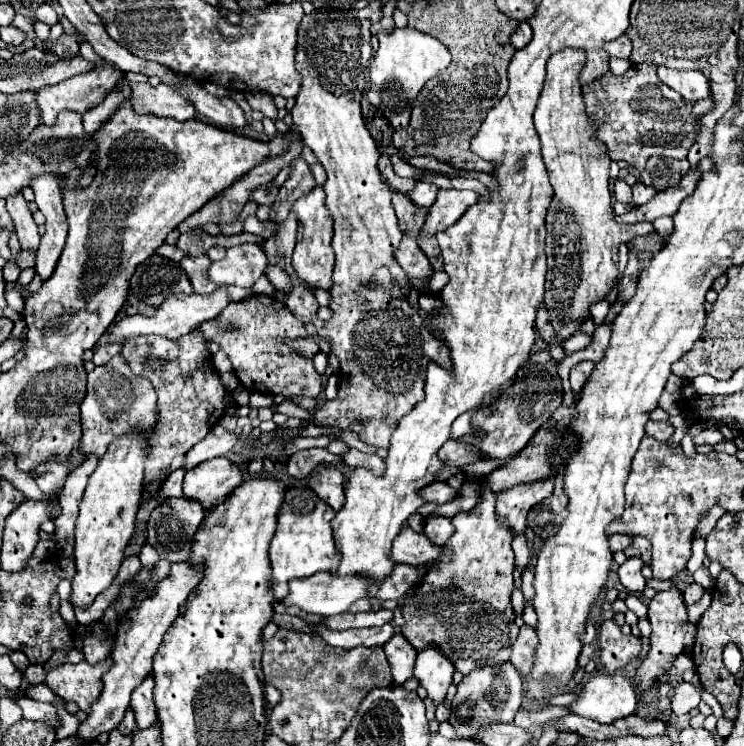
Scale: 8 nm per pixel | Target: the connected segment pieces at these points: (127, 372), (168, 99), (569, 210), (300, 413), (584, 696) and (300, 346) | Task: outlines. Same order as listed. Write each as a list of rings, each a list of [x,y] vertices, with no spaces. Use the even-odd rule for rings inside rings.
[[[121,355],[113,357],[107,365],[95,367],[87,375],[87,395],[81,403],[81,427],[83,437],[79,439],[75,451],[83,457],[95,455],[101,459],[113,439],[125,435],[127,431],[139,427],[145,435],[149,435],[155,427],[157,419],[157,395],[153,385],[147,379],[133,375],[129,365],[121,359]]]
[[[123,79],[121,83],[127,83],[131,87],[131,97],[127,101],[131,103],[135,113],[173,117],[177,121],[193,119],[197,113],[193,105],[179,95],[179,91],[173,91],[173,87],[151,87],[149,83],[129,83],[127,79]]]
[[[565,49],[547,63],[547,79],[541,91],[537,109],[535,109],[535,129],[541,139],[543,161],[549,173],[549,181],[553,185],[553,203],[547,213],[547,283],[545,283],[545,299],[543,305],[549,313],[549,323],[553,325],[555,333],[561,339],[569,339],[579,333],[583,321],[591,317],[591,305],[609,297],[611,289],[617,281],[617,249],[621,243],[637,235],[645,235],[653,231],[651,223],[635,223],[635,225],[621,225],[613,221],[613,207],[611,207],[611,191],[609,191],[609,155],[595,137],[595,123],[585,113],[581,83],[577,79],[581,71],[581,63],[585,63],[583,51]]]
[[[288,399],[277,405],[277,412],[285,414],[288,417],[296,417],[302,420],[309,420],[311,418],[311,413],[309,410],[297,406]]]
[[[597,673],[581,687],[569,709],[571,713],[609,725],[635,713],[637,689],[621,673]]]
[[[311,337],[311,339],[287,339],[285,341],[289,347],[293,347],[293,351],[297,349],[297,353],[305,353],[305,357],[315,357],[321,349],[319,349],[319,345],[317,345],[317,341]]]

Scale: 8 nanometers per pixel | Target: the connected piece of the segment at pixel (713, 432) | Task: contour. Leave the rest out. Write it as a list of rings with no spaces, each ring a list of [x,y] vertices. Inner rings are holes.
[[[707,427],[699,435],[695,435],[695,445],[703,445],[703,443],[715,445],[719,441],[723,441],[723,433],[717,427]]]

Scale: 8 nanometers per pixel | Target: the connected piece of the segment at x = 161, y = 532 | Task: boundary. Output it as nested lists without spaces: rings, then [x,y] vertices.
[[[171,497],[165,505],[155,507],[155,511],[149,517],[147,529],[149,529],[149,545],[159,553],[161,559],[169,561],[169,563],[177,563],[177,561],[185,561],[189,559],[191,553],[191,543],[193,543],[193,535],[197,533],[199,525],[205,519],[205,511],[199,503],[187,501],[185,497]]]

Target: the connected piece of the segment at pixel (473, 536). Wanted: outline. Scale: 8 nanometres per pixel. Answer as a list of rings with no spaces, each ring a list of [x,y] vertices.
[[[487,487],[481,489],[481,503],[473,511],[457,513],[451,519],[451,523],[455,525],[455,533],[445,543],[441,559],[437,559],[429,567],[421,583],[415,585],[413,591],[407,591],[407,595],[397,603],[405,619],[401,633],[415,647],[415,651],[421,651],[421,647],[425,649],[429,645],[435,645],[455,665],[455,671],[459,671],[461,675],[469,675],[479,667],[509,661],[509,649],[519,635],[519,627],[515,623],[515,613],[511,605],[515,569],[511,549],[513,535],[509,535],[509,531],[505,531],[505,527],[501,525],[501,519],[497,519],[495,495]]]

